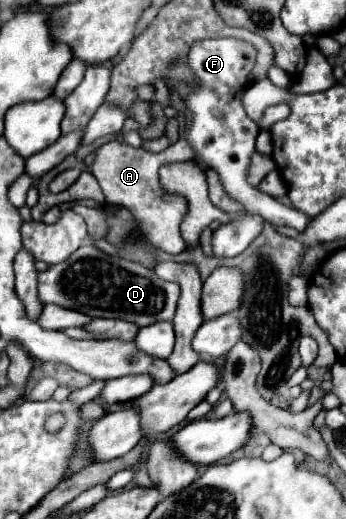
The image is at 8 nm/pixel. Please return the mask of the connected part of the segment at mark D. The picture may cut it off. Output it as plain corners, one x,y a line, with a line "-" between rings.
92,244
80,246
68,260
48,266
48,270
38,274
38,300
42,304
80,310
92,318
120,318
138,326
172,320
178,298
180,286
176,282
164,282
156,278
154,270
132,260
108,256

